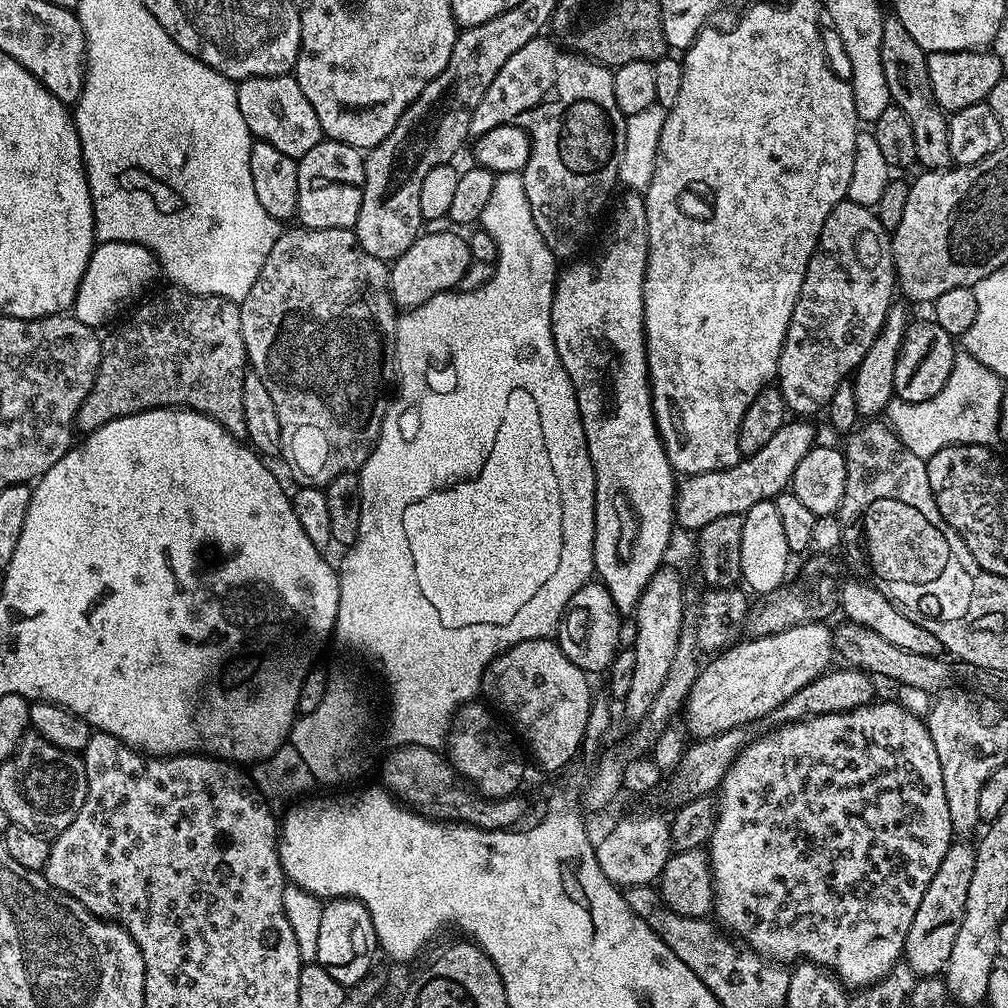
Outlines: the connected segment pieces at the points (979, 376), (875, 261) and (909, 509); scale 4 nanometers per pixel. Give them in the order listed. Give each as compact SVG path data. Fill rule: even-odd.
M967 350L957 351L950 378L946 378L942 390L938 390L934 398L926 398L926 402L917 404L900 402L895 405L894 432L910 451L925 458L933 456L947 444L991 441L991 436L997 435L1000 426L1000 407L1004 404L1003 383L1005 381L1000 373L988 368L979 356Z
M847 198L838 202L838 206L830 210L830 218L826 218L826 226L822 226L822 234L816 240L788 336L784 339L784 352L780 355L778 387L789 409L799 406L800 396L828 402L839 384L855 373L888 320L888 311L894 303L892 288L894 292L897 284L890 236L880 224L877 213L869 205Z
M878 499L868 504L863 511L862 540L869 567L875 574L894 584L924 585L932 580L940 554L946 548L938 543L936 528L924 524L927 513L912 507L907 501ZM866 542L866 544L865 544Z

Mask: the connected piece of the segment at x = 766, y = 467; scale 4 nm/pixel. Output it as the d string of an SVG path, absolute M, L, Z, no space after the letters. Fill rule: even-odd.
M787 421L762 450L725 471L708 471L679 481L674 499L677 523L687 531L702 529L714 518L743 515L758 500L780 495L791 483L798 462L815 445L814 428L806 422Z

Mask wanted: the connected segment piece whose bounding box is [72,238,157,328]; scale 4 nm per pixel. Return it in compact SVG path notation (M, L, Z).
M122 238L100 243L93 249L90 262L83 272L75 294L72 314L76 320L91 328L104 325L116 312L120 302L144 276L150 278L156 271L156 256L148 248Z

